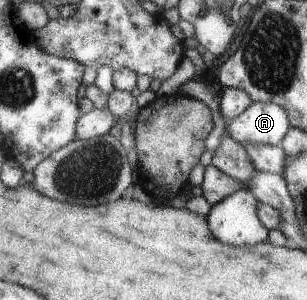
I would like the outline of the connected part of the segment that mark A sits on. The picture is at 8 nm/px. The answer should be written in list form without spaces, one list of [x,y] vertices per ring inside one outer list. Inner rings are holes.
[[[254,101],[252,106],[245,112],[242,112],[238,118],[229,122],[229,126],[230,134],[234,136],[234,139],[246,147],[248,144],[256,144],[256,146],[278,146],[291,130],[289,113],[282,106],[261,101]]]

